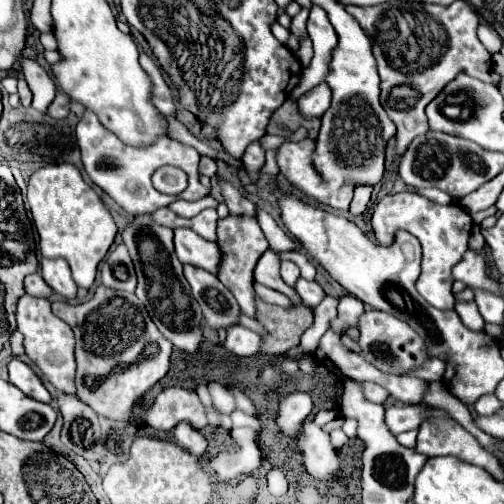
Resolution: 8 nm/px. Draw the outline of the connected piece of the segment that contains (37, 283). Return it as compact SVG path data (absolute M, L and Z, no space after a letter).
M38 272L24 278L24 290L26 290L26 294L40 296L40 298L48 298L52 294L52 288L42 280L42 276Z

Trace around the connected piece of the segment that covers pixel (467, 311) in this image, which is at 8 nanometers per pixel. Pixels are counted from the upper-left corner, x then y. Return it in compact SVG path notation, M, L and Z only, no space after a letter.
M464 302L464 326L472 328L472 330L482 330L484 328L484 320L478 312L478 306L472 306L472 304Z

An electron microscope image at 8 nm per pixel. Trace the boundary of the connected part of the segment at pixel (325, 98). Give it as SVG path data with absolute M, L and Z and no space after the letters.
M318 84L298 100L298 112L304 118L320 118L330 106L330 94L328 84Z

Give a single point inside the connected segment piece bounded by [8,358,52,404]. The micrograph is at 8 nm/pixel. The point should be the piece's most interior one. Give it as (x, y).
(21, 375)

